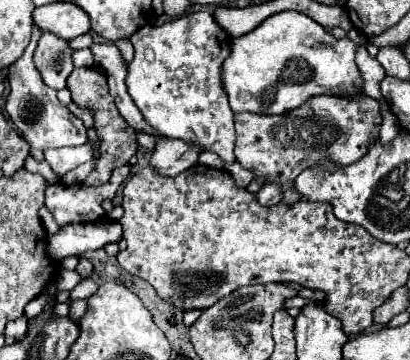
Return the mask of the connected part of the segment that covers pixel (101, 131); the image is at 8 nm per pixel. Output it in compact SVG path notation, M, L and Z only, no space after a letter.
M81 67L81 69L75 69L69 79L67 79L67 87L73 95L73 101L79 105L79 107L91 107L95 109L95 129L97 129L97 135L99 135L99 145L101 145L101 157L97 159L97 167L95 171L89 173L89 177L85 179L85 185L91 185L91 187L99 187L99 185L105 185L111 177L111 171L115 167L121 167L121 165L127 165L129 159L135 155L137 151L137 139L135 139L135 129L129 127L125 123L125 119L121 117L121 113L117 111L115 103L113 103L113 97L109 95L109 89L107 89L107 77L93 69L93 67Z

